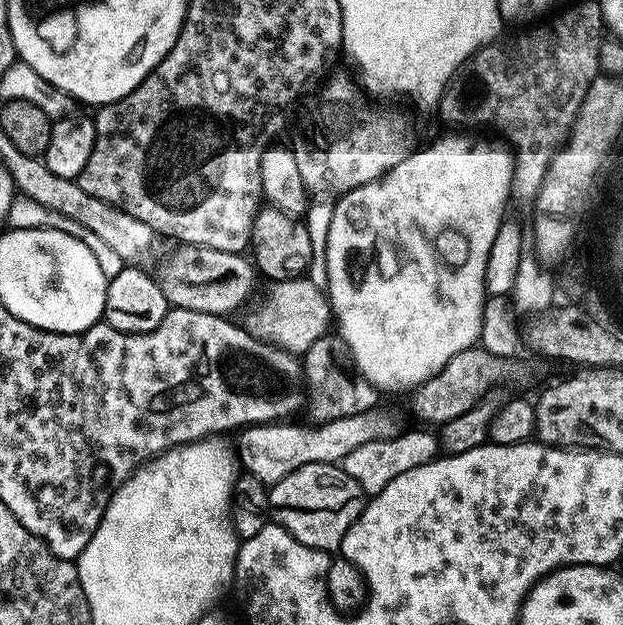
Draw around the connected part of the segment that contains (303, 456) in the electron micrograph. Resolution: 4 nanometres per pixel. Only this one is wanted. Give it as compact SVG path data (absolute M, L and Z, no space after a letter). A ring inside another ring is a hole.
M380 409L363 411L354 417L320 421L315 424L317 427L299 427L292 422L296 421L277 421L243 428L239 432L240 440L234 446L239 466L260 483L271 485L294 473L294 469L302 469L302 465L339 464L346 453L358 449L358 445L366 445L366 441L389 439L394 433L391 417L383 415Z

